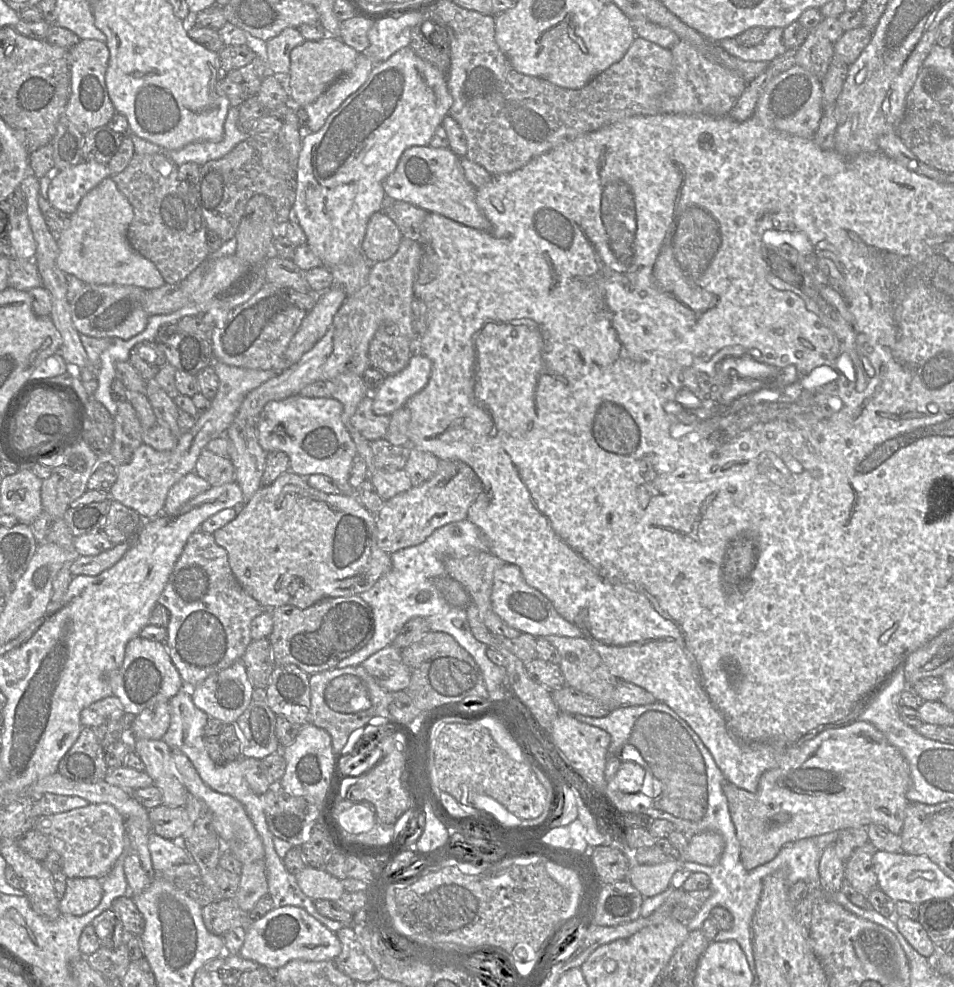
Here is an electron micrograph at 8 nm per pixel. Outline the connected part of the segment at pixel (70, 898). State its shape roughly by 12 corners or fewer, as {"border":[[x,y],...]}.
{"border":[[67,878],[62,914],[82,916],[103,897],[102,879]]}

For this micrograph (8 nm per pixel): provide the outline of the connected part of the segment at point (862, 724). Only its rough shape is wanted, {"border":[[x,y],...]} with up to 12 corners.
{"border":[[854,719],[722,789],[752,870],[788,843],[900,834],[901,752]]}

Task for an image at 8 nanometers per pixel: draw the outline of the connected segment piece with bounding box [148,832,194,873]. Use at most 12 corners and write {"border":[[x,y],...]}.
{"border":[[154,832],[148,849],[156,873],[194,863],[184,848]]}

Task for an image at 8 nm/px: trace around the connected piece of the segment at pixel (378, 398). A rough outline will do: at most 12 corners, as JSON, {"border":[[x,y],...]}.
{"border":[[419,351],[373,392],[373,411],[391,415],[428,383],[431,360]]}

